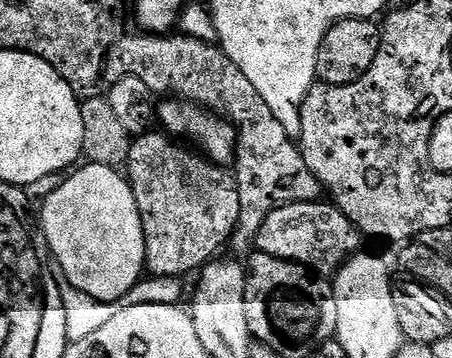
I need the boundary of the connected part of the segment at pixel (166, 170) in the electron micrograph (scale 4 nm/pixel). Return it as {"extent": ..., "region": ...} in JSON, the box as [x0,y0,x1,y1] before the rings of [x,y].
{"extent":[127,130,239,277],"region":[[[150,130],[136,137],[129,146],[127,179],[133,187],[135,202],[143,222],[145,266],[154,276],[184,277],[184,272],[196,273],[218,255],[221,247],[230,243],[239,222],[239,190],[236,179],[224,167],[196,151],[180,148],[172,135],[161,130]]]}

